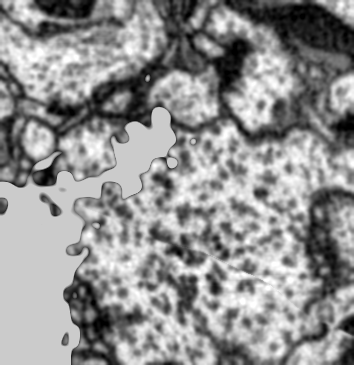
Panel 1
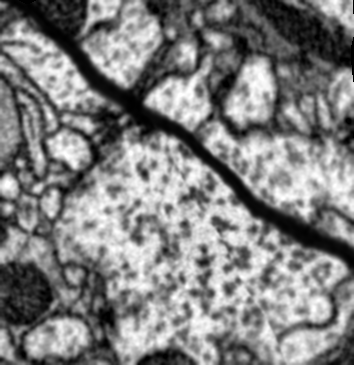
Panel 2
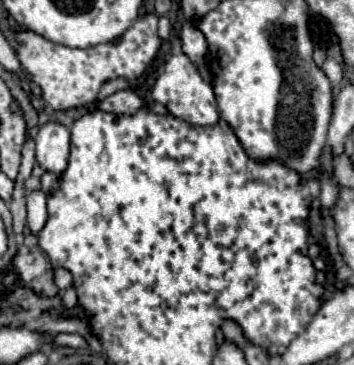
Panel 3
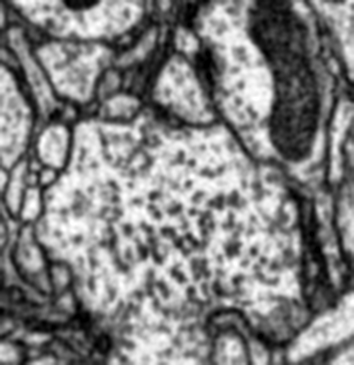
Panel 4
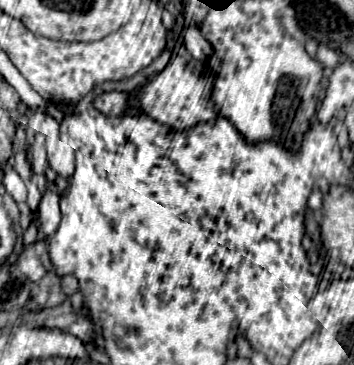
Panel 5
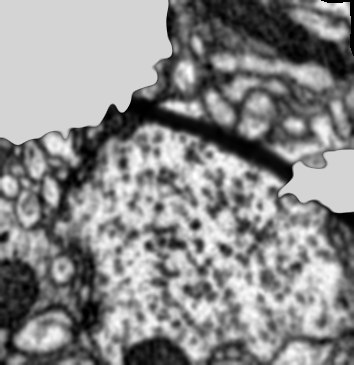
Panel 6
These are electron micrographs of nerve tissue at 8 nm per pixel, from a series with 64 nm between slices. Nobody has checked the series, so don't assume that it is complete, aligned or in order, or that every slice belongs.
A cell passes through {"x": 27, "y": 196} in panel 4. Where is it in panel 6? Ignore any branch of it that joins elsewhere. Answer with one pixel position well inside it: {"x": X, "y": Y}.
{"x": 53, "y": 192}

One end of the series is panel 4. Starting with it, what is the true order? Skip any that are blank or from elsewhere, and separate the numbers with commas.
4, 3, 5, 1, 2, 6

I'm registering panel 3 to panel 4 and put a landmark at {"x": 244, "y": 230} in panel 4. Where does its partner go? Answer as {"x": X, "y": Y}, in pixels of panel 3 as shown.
{"x": 246, "y": 233}

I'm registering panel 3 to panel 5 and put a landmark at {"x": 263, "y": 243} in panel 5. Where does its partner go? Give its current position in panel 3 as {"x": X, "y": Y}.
{"x": 268, "y": 250}

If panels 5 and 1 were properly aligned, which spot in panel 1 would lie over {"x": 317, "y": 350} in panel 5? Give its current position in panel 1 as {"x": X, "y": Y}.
{"x": 315, "y": 347}

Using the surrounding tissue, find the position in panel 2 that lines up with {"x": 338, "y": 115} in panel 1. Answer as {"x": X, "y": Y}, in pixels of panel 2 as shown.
{"x": 337, "y": 128}

